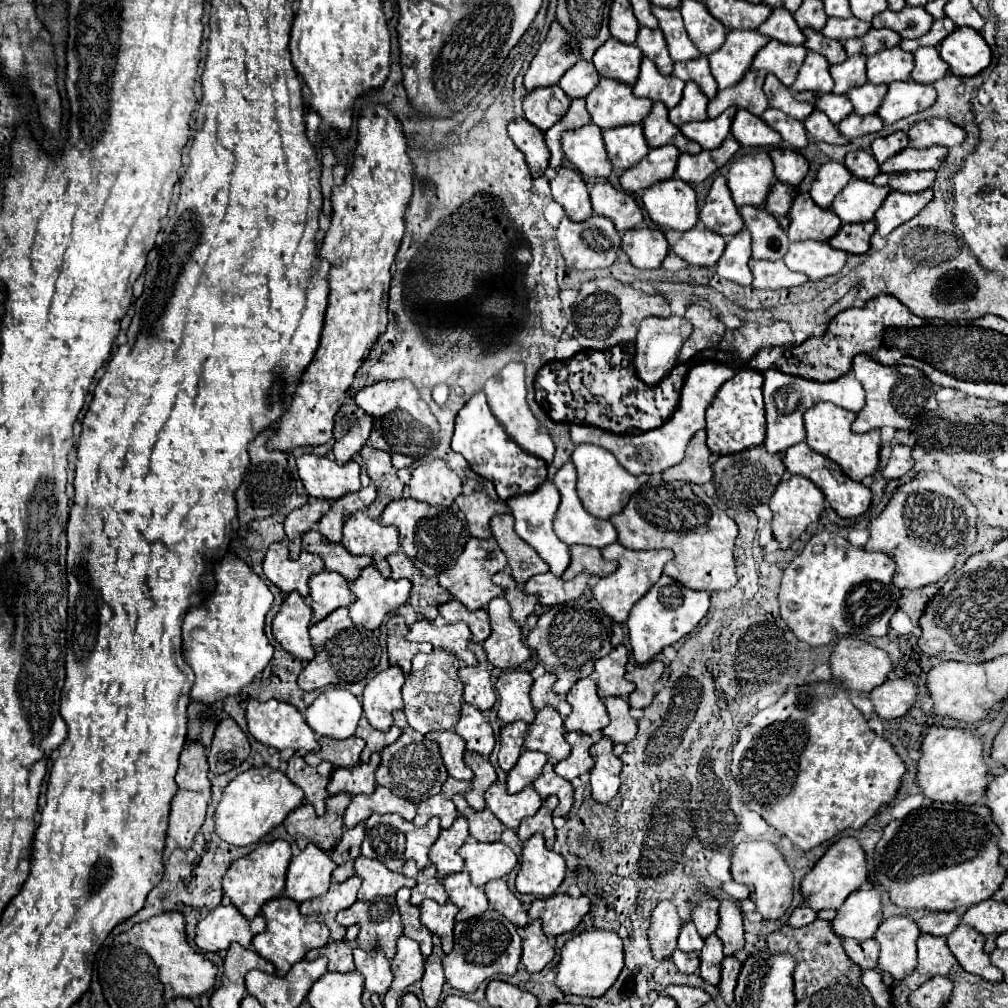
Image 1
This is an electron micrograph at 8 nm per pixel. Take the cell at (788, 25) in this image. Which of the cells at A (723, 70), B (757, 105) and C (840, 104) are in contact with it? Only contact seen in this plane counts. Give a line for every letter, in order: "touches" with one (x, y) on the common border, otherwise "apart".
A: touches (763, 34)
B: apart
C: apart

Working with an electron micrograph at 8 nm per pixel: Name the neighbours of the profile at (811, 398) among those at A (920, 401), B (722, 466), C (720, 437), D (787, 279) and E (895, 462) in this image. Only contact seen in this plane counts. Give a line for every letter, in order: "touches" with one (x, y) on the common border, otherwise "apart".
A: touches (861, 387)
B: touches (772, 453)
C: touches (764, 408)
D: apart
E: apart

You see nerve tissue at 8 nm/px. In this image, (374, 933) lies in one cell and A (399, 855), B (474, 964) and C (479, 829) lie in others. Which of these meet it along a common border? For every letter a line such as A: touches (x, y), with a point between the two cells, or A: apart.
A: apart
B: apart
C: apart

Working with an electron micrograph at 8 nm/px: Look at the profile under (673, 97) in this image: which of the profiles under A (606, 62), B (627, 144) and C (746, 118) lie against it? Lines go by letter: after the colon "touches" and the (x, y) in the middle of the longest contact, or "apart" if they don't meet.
A: touches (638, 71)
B: apart
C: apart

